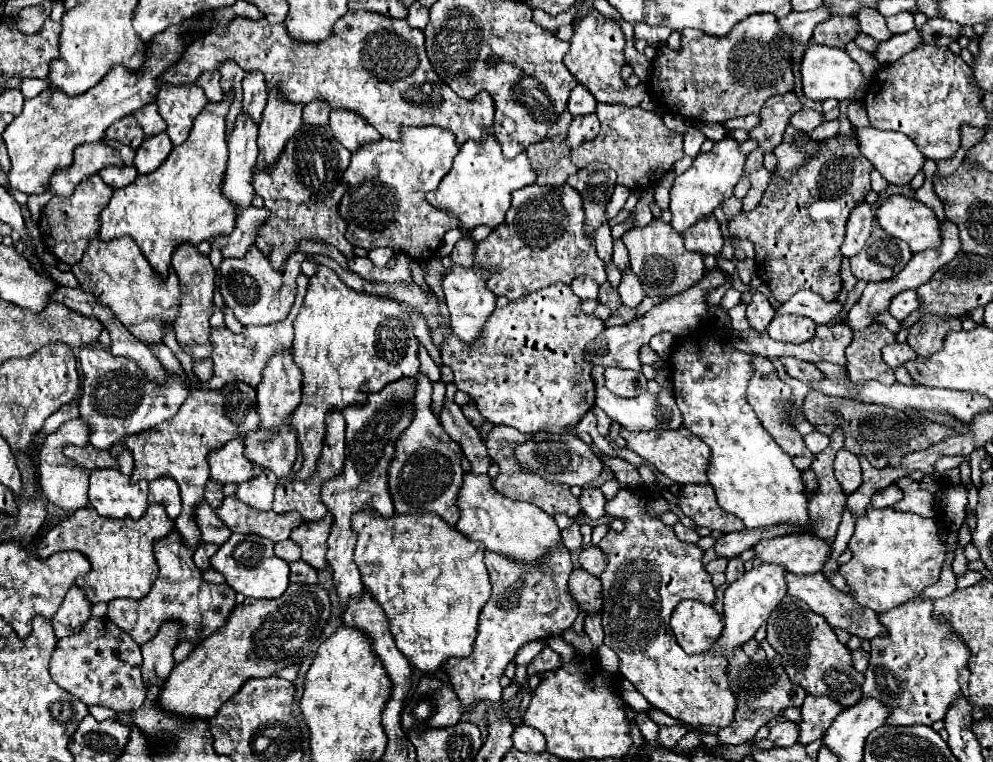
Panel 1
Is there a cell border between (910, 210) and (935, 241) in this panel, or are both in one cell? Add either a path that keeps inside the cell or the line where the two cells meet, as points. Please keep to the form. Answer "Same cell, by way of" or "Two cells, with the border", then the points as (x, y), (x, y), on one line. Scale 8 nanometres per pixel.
Same cell, by way of (918, 225)

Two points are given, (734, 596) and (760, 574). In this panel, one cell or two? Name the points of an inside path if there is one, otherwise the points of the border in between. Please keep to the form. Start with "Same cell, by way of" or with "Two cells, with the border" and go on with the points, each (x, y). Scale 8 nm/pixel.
Same cell, by way of (747, 585)

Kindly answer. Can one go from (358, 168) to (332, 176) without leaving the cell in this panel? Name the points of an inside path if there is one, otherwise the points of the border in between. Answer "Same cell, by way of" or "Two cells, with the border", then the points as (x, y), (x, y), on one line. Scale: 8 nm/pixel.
Two cells, with the border (352, 154), (348, 169), (343, 175), (343, 181), (347, 184), (348, 189), (341, 199), (339, 209), (341, 217), (347, 221), (345, 237), (354, 246)

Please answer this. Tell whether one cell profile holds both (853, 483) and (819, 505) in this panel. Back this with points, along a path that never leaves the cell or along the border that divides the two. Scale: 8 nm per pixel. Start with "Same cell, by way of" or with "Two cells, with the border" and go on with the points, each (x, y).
Two cells, with the border (844, 449), (837, 451), (832, 468), (843, 493), (847, 496)

